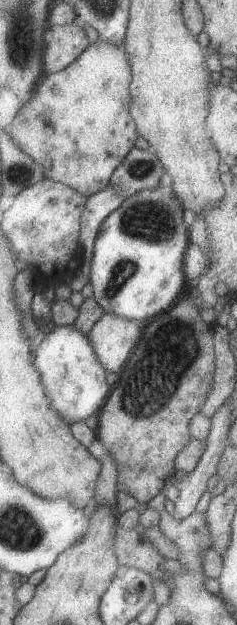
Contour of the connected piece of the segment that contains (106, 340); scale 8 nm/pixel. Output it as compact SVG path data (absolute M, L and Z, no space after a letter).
M102 313L86 336L104 370L116 372L142 334L142 322Z

